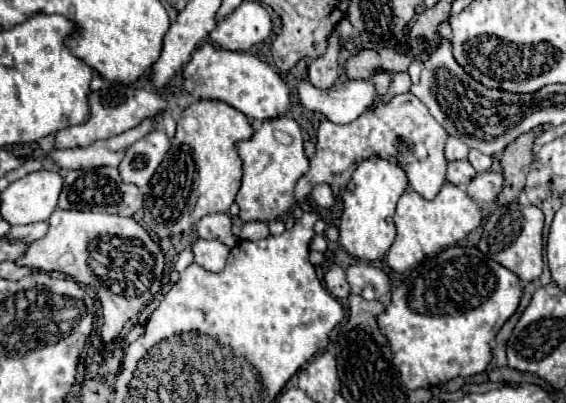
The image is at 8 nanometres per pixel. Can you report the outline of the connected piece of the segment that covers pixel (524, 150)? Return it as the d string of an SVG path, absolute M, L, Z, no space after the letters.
M543 127L531 129L529 133L519 135L513 143L509 143L505 147L505 151L499 159L503 177L505 177L505 185L497 197L497 203L501 203L501 205L513 203L519 197L519 193L525 189L525 177L533 163L533 141L537 139L537 135L541 131L543 131Z

